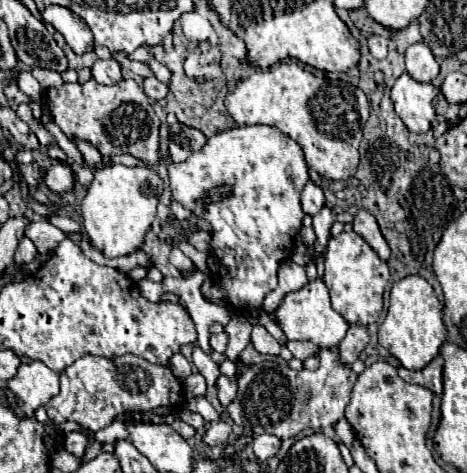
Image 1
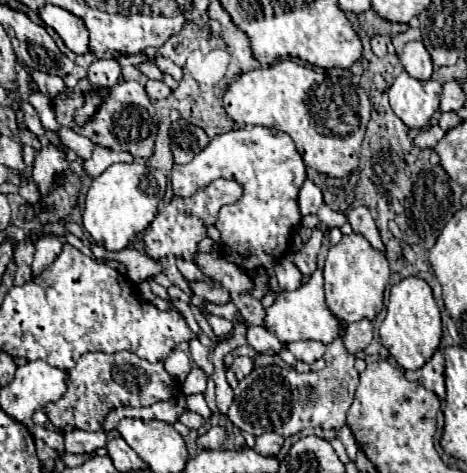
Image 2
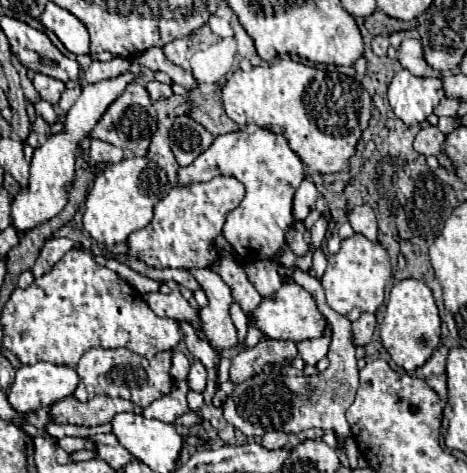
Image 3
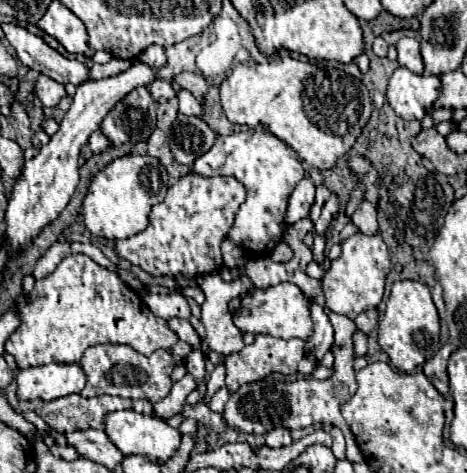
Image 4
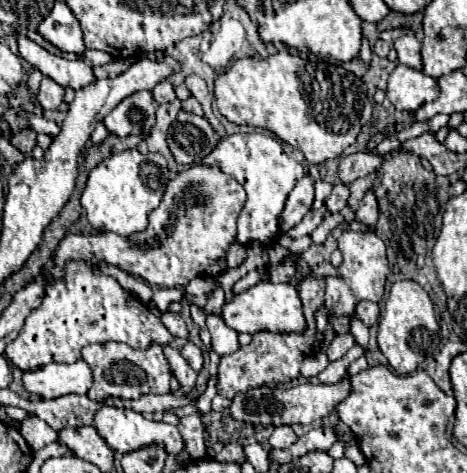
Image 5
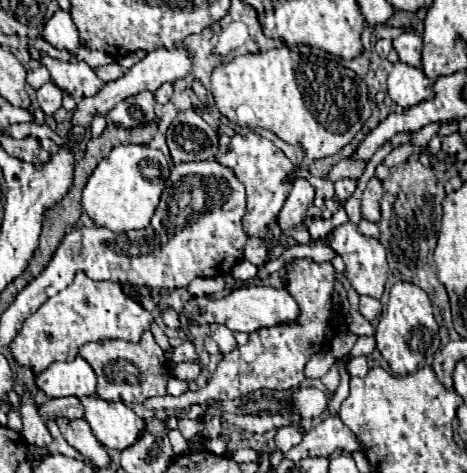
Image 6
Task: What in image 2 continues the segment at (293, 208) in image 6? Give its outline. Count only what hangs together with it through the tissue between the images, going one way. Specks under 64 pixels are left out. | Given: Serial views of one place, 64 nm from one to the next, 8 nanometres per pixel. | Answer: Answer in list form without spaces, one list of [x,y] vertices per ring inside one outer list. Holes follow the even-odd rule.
[[[306,178],[306,182],[300,188],[300,194],[298,194],[300,214],[302,216],[316,214],[318,208],[320,208],[320,204],[322,204],[322,192],[320,192],[320,188],[310,178]]]

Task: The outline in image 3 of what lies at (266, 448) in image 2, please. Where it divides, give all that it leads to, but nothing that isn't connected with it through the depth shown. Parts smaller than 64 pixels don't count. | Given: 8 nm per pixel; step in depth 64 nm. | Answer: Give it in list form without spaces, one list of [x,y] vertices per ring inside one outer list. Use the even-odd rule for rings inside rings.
[[[272,430],[272,432],[266,432],[262,436],[262,446],[268,448],[268,450],[276,450],[276,448],[284,448],[288,444],[288,434],[286,432],[280,432],[280,430]]]

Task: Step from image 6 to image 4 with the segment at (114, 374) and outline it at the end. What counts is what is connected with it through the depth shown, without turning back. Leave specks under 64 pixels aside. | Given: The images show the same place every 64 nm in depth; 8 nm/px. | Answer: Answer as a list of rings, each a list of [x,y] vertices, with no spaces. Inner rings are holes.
[[[100,344],[100,346],[90,346],[82,360],[80,360],[88,384],[82,392],[82,396],[92,398],[100,394],[112,394],[112,396],[122,396],[122,398],[148,398],[152,402],[158,402],[168,396],[172,388],[170,374],[174,370],[174,360],[168,350],[156,350],[150,356],[144,356],[136,352],[130,346],[124,344]]]

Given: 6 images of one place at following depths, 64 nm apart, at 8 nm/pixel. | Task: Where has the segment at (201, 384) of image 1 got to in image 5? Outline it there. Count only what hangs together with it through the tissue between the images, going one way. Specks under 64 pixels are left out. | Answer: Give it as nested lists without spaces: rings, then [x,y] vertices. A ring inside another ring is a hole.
[[[188,342],[188,344],[180,350],[180,354],[186,358],[186,362],[188,362],[196,372],[200,372],[200,368],[202,368],[202,352],[200,352],[200,348],[196,348],[192,342]]]

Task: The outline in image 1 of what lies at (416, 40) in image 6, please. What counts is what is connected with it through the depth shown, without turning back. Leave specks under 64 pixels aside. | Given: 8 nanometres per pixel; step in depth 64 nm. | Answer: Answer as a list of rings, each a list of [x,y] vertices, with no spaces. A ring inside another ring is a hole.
[[[418,42],[406,48],[406,72],[416,82],[432,82],[438,70],[440,70],[440,64],[424,42]]]

